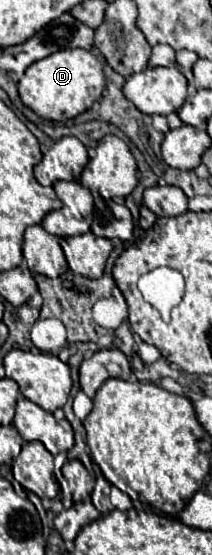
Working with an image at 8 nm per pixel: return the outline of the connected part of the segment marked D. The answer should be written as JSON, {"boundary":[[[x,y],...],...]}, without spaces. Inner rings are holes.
{"boundary":[[[82,48],[60,50],[30,64],[18,82],[22,104],[34,110],[38,116],[56,122],[64,122],[66,118],[86,112],[102,96],[104,88],[106,78],[100,60]]]}

